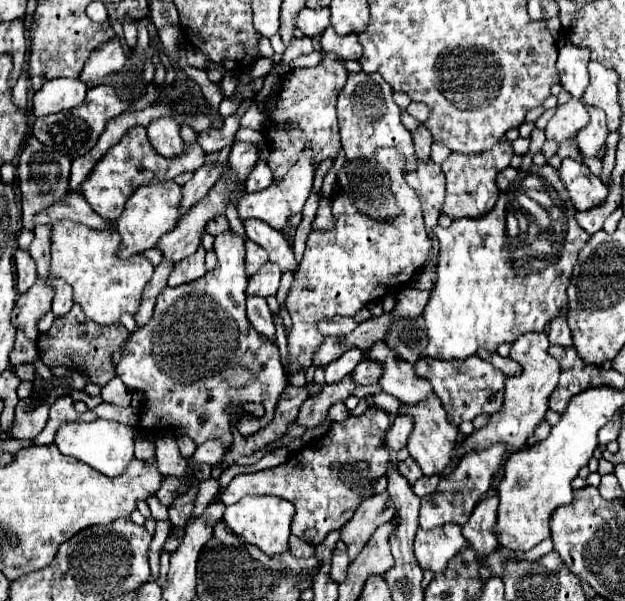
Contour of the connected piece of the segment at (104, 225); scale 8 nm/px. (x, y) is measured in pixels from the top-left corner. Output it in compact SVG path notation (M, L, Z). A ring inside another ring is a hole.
M67 192L67 196L63 198L63 202L43 210L37 214L35 224L53 224L57 220L71 220L71 222L79 222L85 224L87 228L93 230L115 230L115 222L109 222L105 218L101 218L91 206L89 202L85 202L83 196Z

